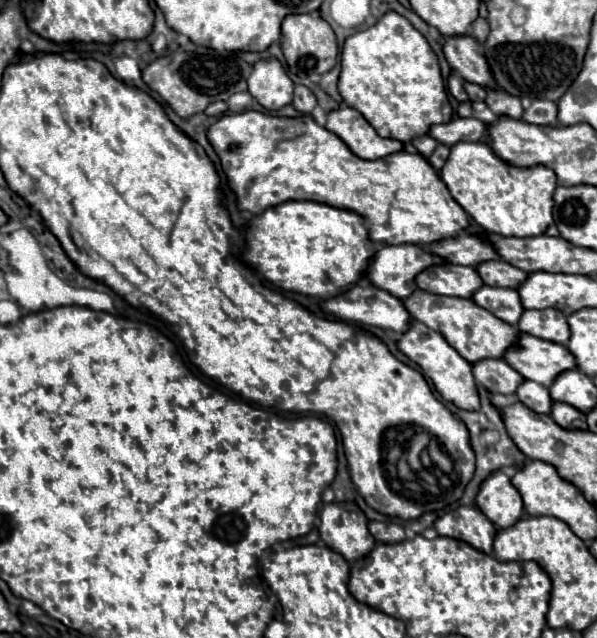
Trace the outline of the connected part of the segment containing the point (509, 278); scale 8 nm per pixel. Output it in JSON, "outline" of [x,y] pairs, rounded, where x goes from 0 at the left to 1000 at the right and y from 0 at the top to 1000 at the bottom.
{"outline":[[[846,408],[806,411],[799,417],[799,426],[816,448],[839,448],[839,451],[869,451],[886,433],[883,426],[876,426],[869,420],[859,420]]]}

